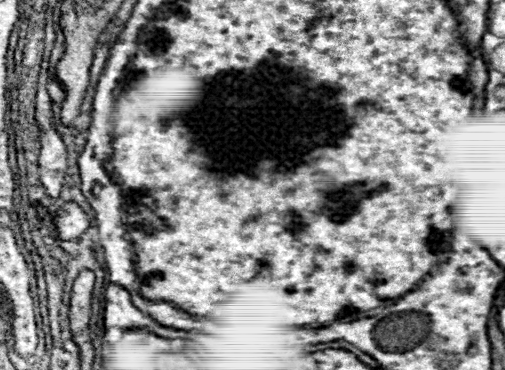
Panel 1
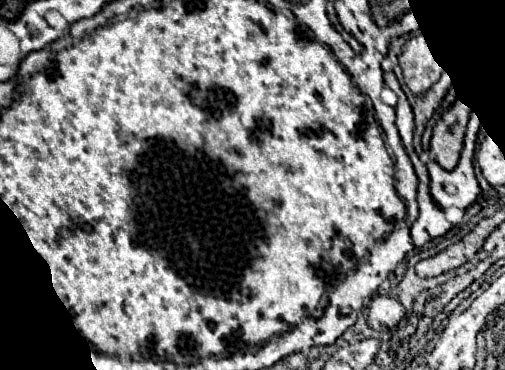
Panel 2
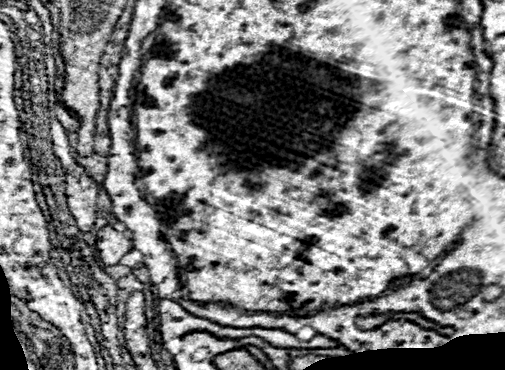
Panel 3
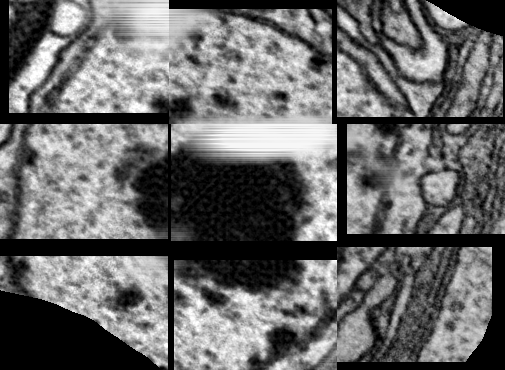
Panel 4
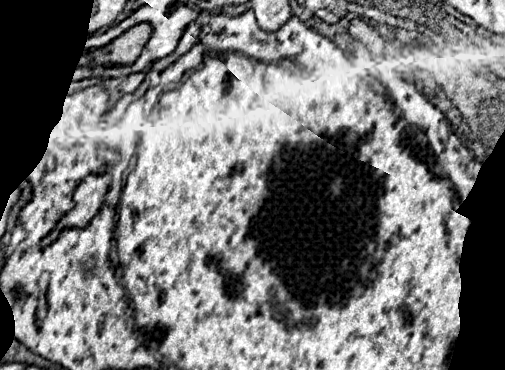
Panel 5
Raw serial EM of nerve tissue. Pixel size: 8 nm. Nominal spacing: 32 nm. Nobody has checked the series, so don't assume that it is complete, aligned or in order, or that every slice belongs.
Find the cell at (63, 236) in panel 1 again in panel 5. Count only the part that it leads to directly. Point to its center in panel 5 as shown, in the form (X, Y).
(271, 10)

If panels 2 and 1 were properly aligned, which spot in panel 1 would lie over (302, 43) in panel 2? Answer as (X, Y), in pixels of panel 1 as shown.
(341, 306)

